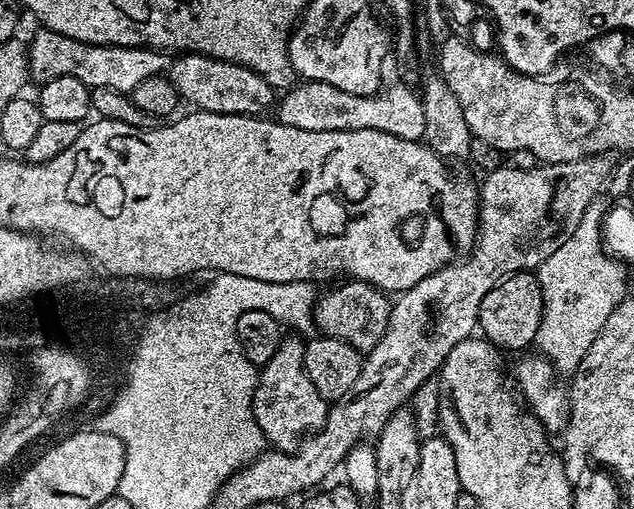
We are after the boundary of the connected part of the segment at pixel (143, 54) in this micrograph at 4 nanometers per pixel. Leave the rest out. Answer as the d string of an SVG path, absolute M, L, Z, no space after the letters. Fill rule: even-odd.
M39 27L34 37L29 37L30 80L43 85L52 78L80 78L91 90L111 88L129 94L149 76L160 76L167 71L168 56L156 48L129 48L115 44L85 44L76 38L68 38L51 28Z

